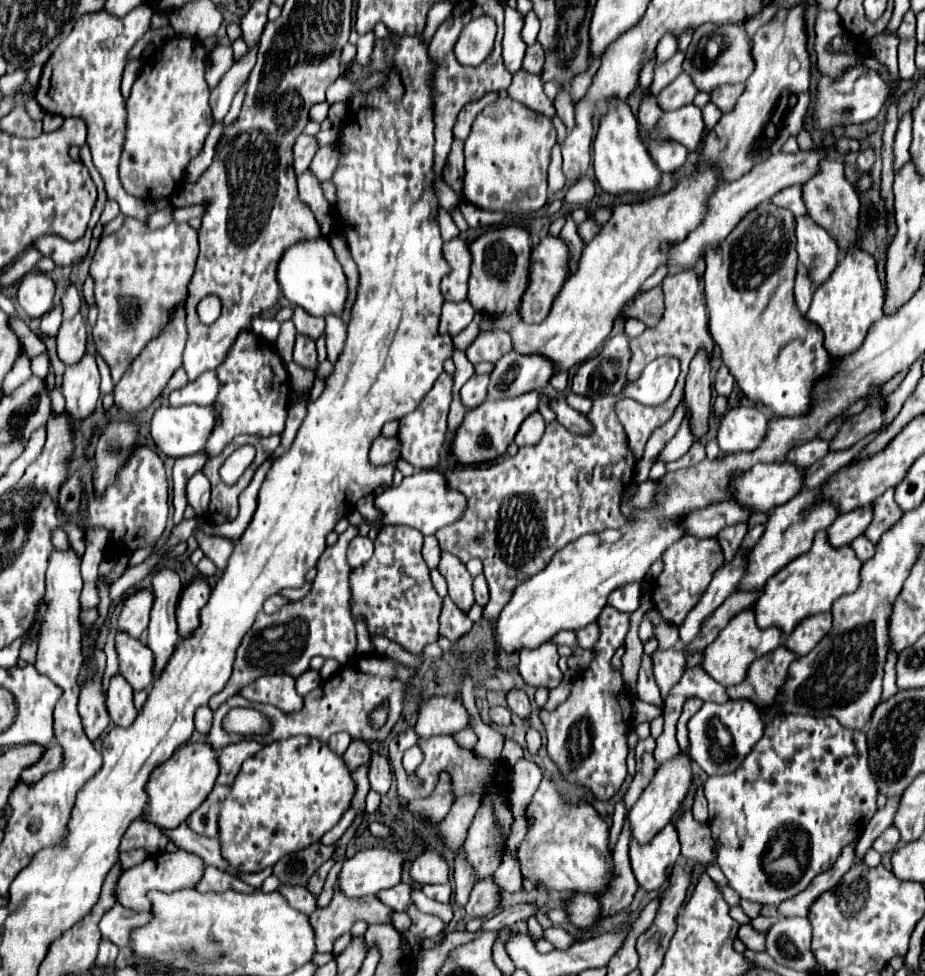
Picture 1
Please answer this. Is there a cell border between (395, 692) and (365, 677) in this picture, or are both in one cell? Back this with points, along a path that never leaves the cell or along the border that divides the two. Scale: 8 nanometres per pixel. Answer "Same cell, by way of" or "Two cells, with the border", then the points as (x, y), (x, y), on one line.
Same cell, by way of (386, 689)

